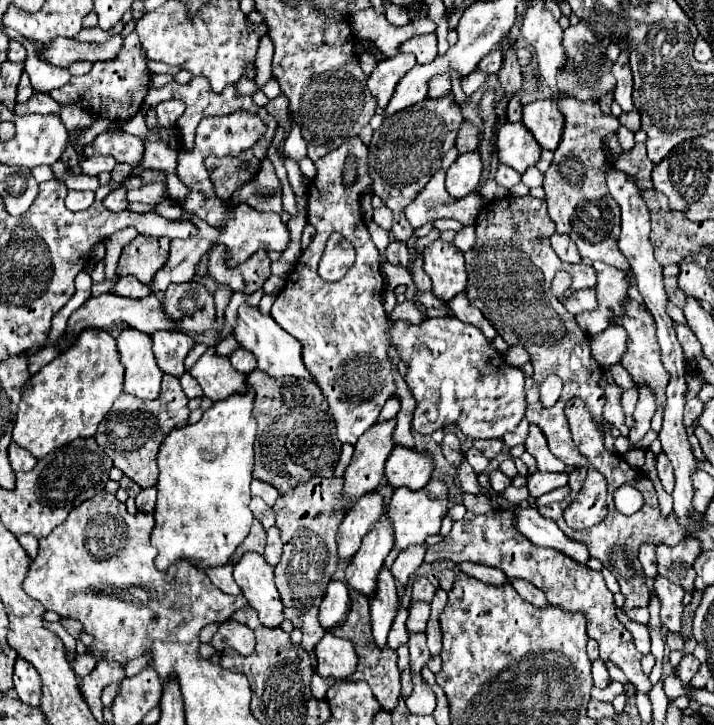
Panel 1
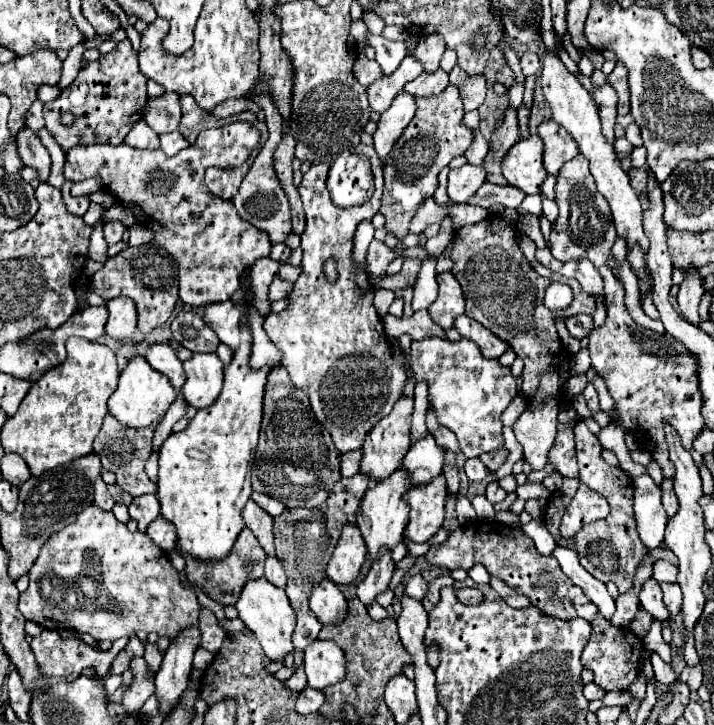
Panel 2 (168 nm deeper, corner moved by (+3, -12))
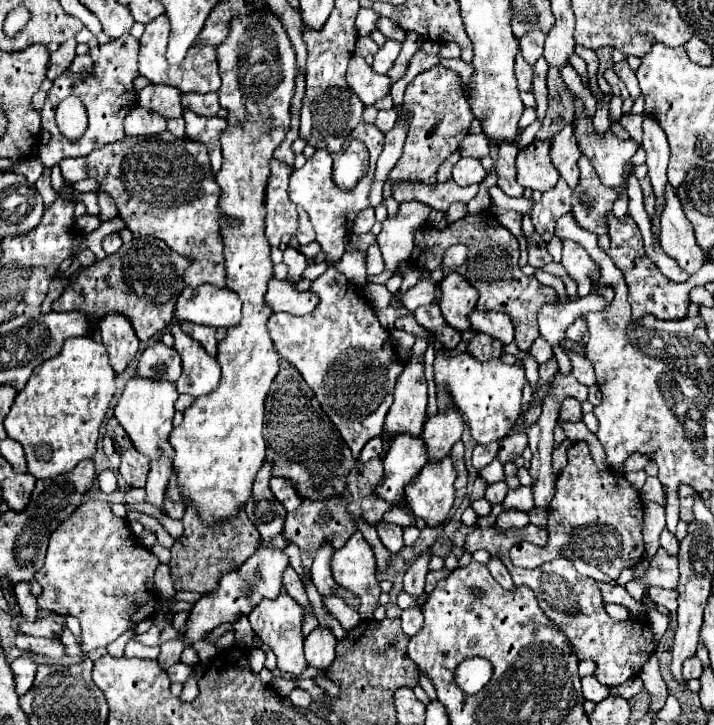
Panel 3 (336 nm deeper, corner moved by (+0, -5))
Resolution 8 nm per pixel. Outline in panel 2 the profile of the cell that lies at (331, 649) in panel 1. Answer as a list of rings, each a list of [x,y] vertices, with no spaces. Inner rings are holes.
[[[314,640],[304,650],[304,670],[310,688],[322,690],[326,686],[332,686],[340,682],[346,674],[344,652],[332,642]]]

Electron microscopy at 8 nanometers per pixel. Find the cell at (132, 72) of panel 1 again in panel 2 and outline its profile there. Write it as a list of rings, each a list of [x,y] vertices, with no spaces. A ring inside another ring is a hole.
[[[126,38],[118,42],[112,52],[86,64],[86,68],[78,72],[76,80],[64,88],[56,100],[44,104],[46,130],[56,138],[64,152],[88,144],[122,144],[130,128],[142,118],[146,100],[146,76],[140,72],[138,56]],[[62,112],[72,112],[76,116],[72,126],[62,126]]]

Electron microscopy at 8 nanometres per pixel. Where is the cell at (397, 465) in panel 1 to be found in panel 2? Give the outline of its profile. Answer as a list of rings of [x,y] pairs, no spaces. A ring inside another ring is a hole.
[[[428,434],[426,438],[412,444],[408,454],[402,460],[402,466],[410,472],[412,484],[428,484],[432,478],[440,476],[442,462],[446,450],[436,444],[436,440]]]

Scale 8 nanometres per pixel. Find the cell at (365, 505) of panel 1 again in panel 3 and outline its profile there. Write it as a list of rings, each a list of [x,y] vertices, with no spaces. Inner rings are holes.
[[[355,531],[349,541],[333,553],[333,579],[361,599],[361,619],[371,619],[379,605],[379,583],[375,581],[375,555],[361,531]]]

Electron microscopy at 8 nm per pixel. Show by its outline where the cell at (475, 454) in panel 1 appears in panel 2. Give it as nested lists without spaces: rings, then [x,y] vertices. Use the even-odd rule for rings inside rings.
[[[470,458],[470,460],[466,460],[466,464],[464,464],[464,472],[466,472],[466,476],[468,476],[470,482],[480,482],[480,480],[486,478],[488,468],[482,464],[480,458]]]

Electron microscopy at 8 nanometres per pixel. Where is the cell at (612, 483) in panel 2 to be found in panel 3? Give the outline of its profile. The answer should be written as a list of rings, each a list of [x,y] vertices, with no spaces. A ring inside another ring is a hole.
[[[585,441],[573,443],[569,449],[569,463],[557,477],[555,497],[549,505],[549,543],[539,549],[537,545],[515,545],[511,549],[513,565],[533,569],[555,557],[559,549],[569,549],[573,557],[601,569],[607,577],[617,579],[623,569],[633,569],[643,557],[643,503],[639,491],[615,471],[601,471]]]

